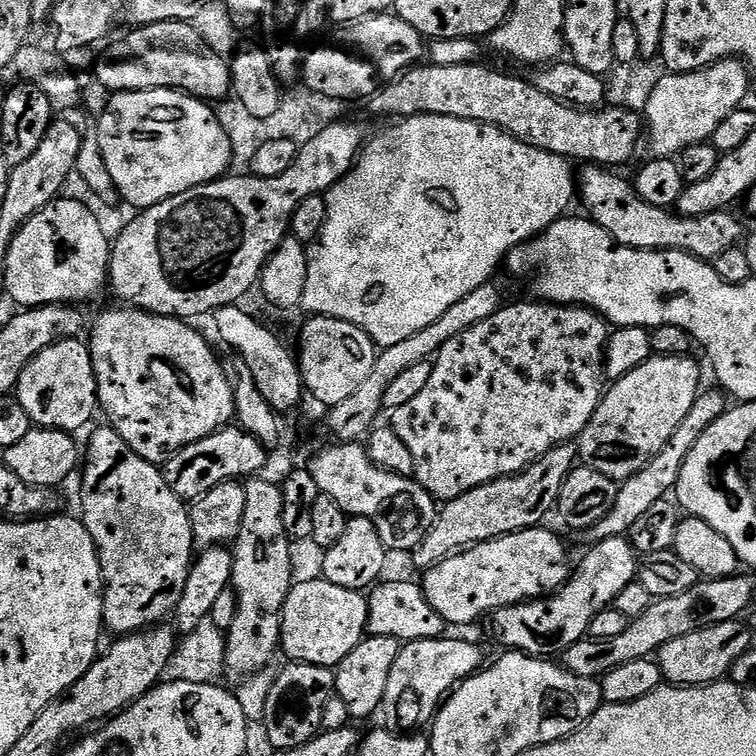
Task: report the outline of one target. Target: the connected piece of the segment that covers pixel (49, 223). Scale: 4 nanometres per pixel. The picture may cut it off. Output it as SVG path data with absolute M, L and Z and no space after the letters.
M57 198L51 204L41 210L38 214L34 214L34 218L30 218L18 230L18 234L14 238L14 242L10 242L10 250L6 254L6 282L3 284L3 291L8 291L8 296L14 303L20 304L21 309L42 308L46 304L66 304L69 306L83 305L83 300L92 300L100 291L105 291L106 285L109 283L108 263L112 257L112 244L110 236L104 233L104 228L100 225L100 220L83 204L80 200L64 200L65 198Z

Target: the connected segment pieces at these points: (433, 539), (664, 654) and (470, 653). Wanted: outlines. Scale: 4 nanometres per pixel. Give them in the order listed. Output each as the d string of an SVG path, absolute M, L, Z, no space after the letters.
M572 442L560 444L524 472L488 482L447 501L439 509L434 526L411 553L410 559L420 570L427 570L441 564L455 552L473 548L475 544L543 525L544 515L559 505L562 486L577 464L577 445Z
M743 619L718 622L709 628L694 630L694 634L682 634L682 638L674 638L674 642L666 642L658 653L661 677L677 688L701 688L704 684L716 684L725 679L731 673L734 662L738 662L738 658L742 658L754 646L752 632L744 623Z
M448 639L409 640L401 647L398 659L390 670L390 683L386 685L382 709L383 723L389 729L401 734L427 729L449 693L463 680L480 671L485 663L483 650L468 640Z

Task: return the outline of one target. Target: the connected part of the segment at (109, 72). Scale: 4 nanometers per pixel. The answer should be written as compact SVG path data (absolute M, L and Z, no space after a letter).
M171 20L131 30L133 32L126 33L121 40L113 39L107 45L108 53L96 64L96 80L102 87L109 88L109 93L172 88L205 102L229 99L232 90L229 61L205 47L191 23Z

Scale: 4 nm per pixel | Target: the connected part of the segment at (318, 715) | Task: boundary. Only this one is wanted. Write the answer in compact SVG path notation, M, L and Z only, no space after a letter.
M285 663L285 668L275 673L270 690L270 698L266 702L266 714L262 721L264 732L268 740L276 748L281 748L281 753L287 754L291 748L300 748L304 744L319 736L324 723L322 714L326 711L326 702L336 694L336 673L333 669L314 666L313 664Z

